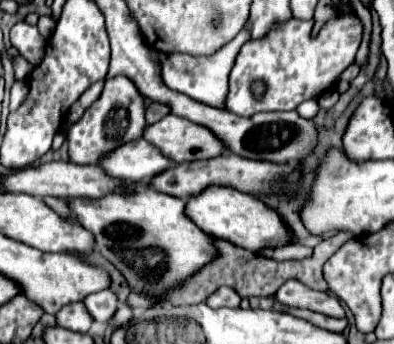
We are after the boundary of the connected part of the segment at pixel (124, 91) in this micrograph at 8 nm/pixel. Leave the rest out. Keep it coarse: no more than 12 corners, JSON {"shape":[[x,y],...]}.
{"shape":[[106,80],[68,132],[70,160],[98,164],[142,138],[144,98]]}

